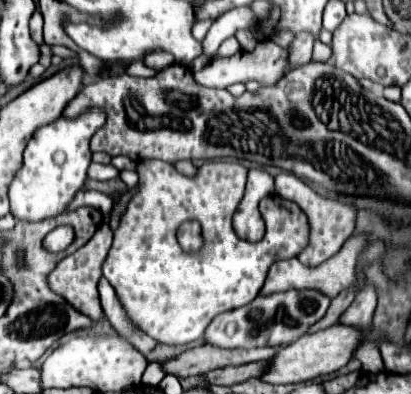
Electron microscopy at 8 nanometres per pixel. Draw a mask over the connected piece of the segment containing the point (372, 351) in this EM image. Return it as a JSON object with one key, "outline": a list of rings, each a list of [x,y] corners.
{"outline":[[[363,344],[363,348],[359,348],[359,354],[355,354],[355,358],[363,364],[363,372],[381,372],[383,370],[383,360],[381,354],[377,350],[377,346],[371,344]]]}

